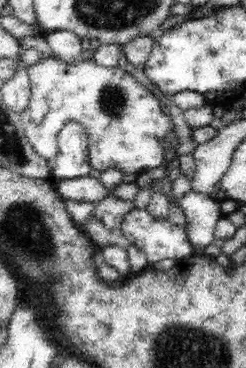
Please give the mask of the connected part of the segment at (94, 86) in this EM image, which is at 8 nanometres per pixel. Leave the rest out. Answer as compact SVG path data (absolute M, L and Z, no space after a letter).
M43 55L28 68L28 77L31 95L20 117L30 145L40 157L49 162L56 159L57 135L66 121L74 121L86 130L88 159L93 169L118 169L123 174L139 175L162 165L162 140L174 130L170 114L166 115L158 98L124 68L102 67L93 59L68 64Z

